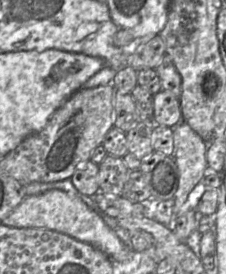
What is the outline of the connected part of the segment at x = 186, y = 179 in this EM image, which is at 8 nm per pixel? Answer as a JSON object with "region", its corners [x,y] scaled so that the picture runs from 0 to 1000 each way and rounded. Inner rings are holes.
{"region":[[[801,442],[765,471],[765,580],[788,617],[788,682],[770,712],[757,821],[770,821],[796,755],[823,737],[832,708],[858,679],[903,650],[916,613],[912,551],[925,518],[903,515],[827,449]]]}

